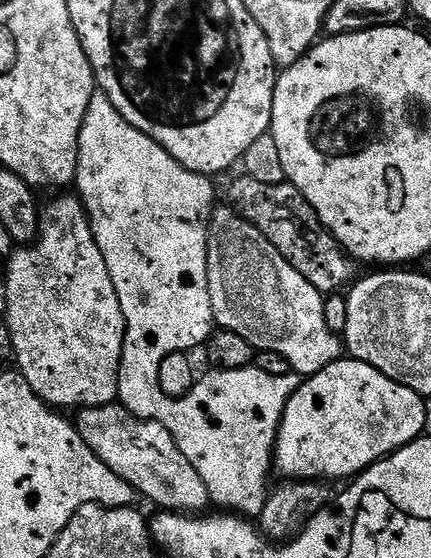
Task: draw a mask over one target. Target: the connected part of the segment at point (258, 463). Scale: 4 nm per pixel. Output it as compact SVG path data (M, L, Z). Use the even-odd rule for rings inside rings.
M97 89L92 94L90 109L86 109L80 130L74 187L88 211L94 241L98 241L102 257L106 257L106 269L110 269L110 281L114 281L118 305L122 305L124 348L118 377L119 402L139 419L155 419L164 426L170 437L174 437L178 449L182 449L186 461L198 469L198 477L206 481L209 500L220 506L217 508L244 517L258 517L269 490L268 474L274 471L280 422L288 398L300 388L301 376L295 373L282 377L266 375L259 380L260 391L240 391L237 395L223 395L212 387L210 380L201 378L180 399L171 399L162 393L158 381L160 366L166 357L179 351L191 352L191 347L203 348L214 330L208 284L208 220L218 200L212 183L209 176L186 169L174 161L162 145L134 129L134 125L114 109L104 91Z

